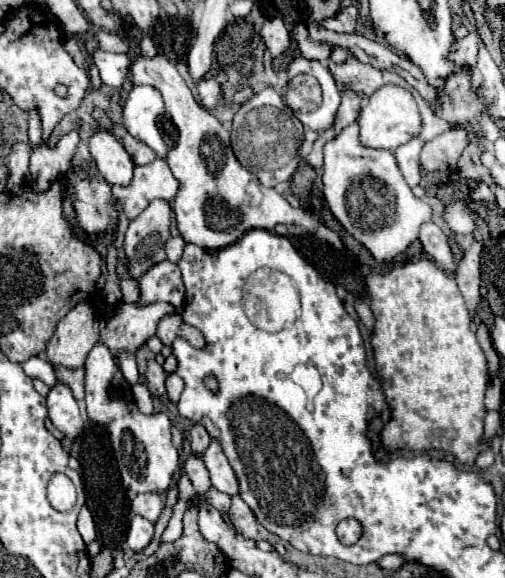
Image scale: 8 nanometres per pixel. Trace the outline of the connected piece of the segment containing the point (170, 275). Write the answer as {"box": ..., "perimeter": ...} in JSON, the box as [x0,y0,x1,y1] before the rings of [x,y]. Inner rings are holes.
{"box":[139,261,185,313],"perimeter":[[[171,261],[157,263],[139,279],[139,305],[165,301],[182,313],[184,300],[185,289],[181,281],[181,271]]]}

